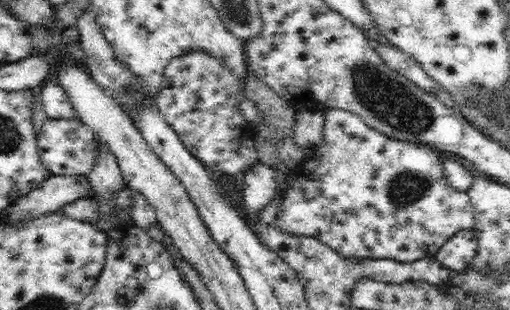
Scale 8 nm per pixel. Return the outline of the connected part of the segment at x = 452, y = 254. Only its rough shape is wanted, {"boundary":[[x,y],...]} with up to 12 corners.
{"boundary":[[473,229],[443,243],[435,259],[455,272],[471,265],[477,253]]}

